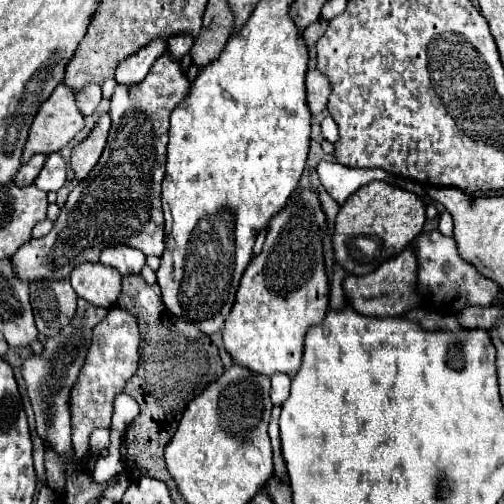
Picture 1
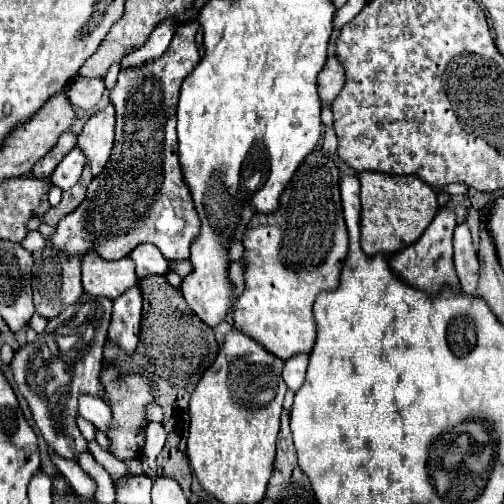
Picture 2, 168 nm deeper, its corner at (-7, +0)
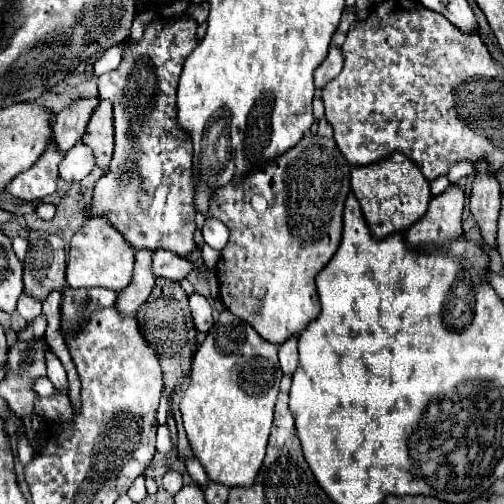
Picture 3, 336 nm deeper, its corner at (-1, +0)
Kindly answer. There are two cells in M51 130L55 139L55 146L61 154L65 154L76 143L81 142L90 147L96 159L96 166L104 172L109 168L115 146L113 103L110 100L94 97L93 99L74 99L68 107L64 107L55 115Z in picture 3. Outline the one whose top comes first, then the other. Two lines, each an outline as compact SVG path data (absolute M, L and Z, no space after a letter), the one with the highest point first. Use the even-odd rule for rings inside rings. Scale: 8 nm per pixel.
M99 97L74 99L68 107L64 107L54 116L51 130L53 130L55 146L58 146L61 154L65 154L76 143L81 142L86 126L101 100Z
M102 99L86 126L81 143L90 147L96 166L104 172L109 168L115 146L113 103Z

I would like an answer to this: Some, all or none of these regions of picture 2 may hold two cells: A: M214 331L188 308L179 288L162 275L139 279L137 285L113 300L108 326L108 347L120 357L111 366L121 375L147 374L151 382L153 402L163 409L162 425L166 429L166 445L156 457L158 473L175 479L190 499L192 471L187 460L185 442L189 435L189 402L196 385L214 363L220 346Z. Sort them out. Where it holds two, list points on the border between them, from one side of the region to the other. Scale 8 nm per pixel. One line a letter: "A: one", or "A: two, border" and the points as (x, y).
A: two, border (137, 283), (142, 305), (136, 348), (131, 354), (128, 354), (112, 343)

